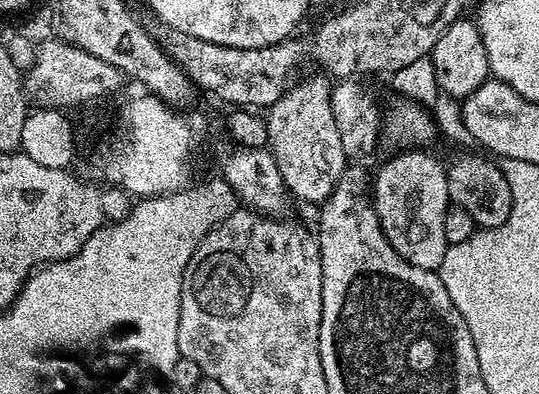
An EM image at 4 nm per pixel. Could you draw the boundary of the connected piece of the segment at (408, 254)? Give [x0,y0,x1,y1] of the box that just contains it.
[372,149,450,271]

